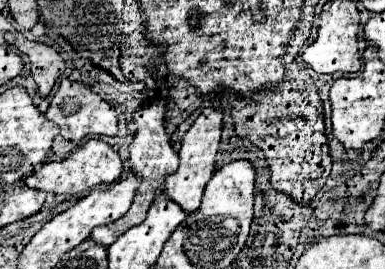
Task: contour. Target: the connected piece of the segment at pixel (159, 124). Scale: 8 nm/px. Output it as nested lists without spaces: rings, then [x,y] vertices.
[[[152,72],[156,82],[158,82],[158,92],[160,92],[160,98],[152,100],[150,104],[142,106],[140,110],[134,112],[134,122],[138,126],[136,134],[134,134],[134,142],[130,144],[130,166],[132,166],[132,172],[140,174],[142,176],[142,184],[134,196],[134,202],[130,206],[130,210],[116,222],[112,222],[110,226],[102,226],[102,228],[96,228],[92,232],[92,240],[102,244],[102,246],[110,246],[120,234],[124,234],[126,230],[130,230],[132,226],[138,226],[144,222],[146,218],[146,212],[158,192],[158,188],[164,186],[164,178],[168,174],[172,174],[176,168],[178,168],[178,152],[172,148],[172,142],[170,142],[170,136],[166,134],[166,128],[164,128],[164,114],[166,114],[166,104],[168,104],[168,88],[166,84],[160,80],[158,72]]]

